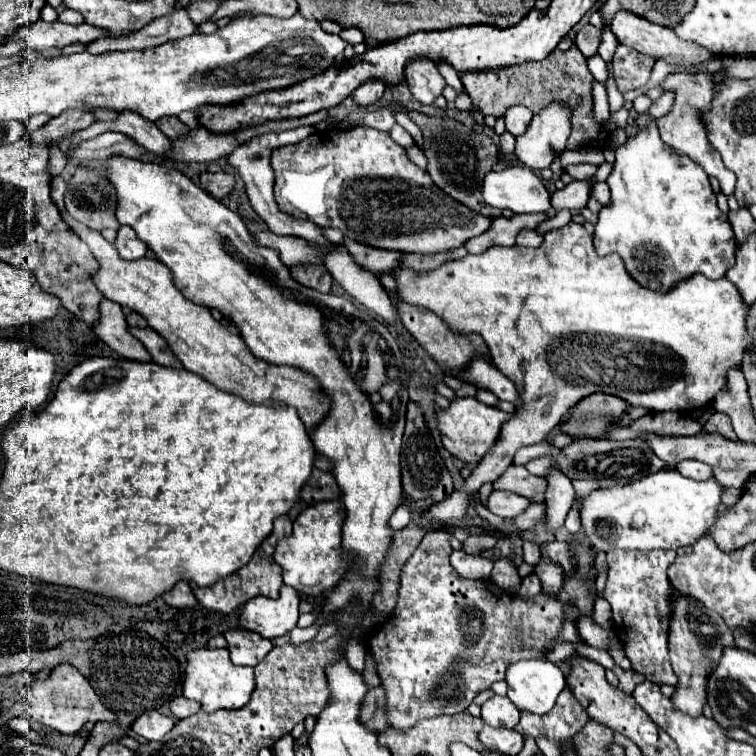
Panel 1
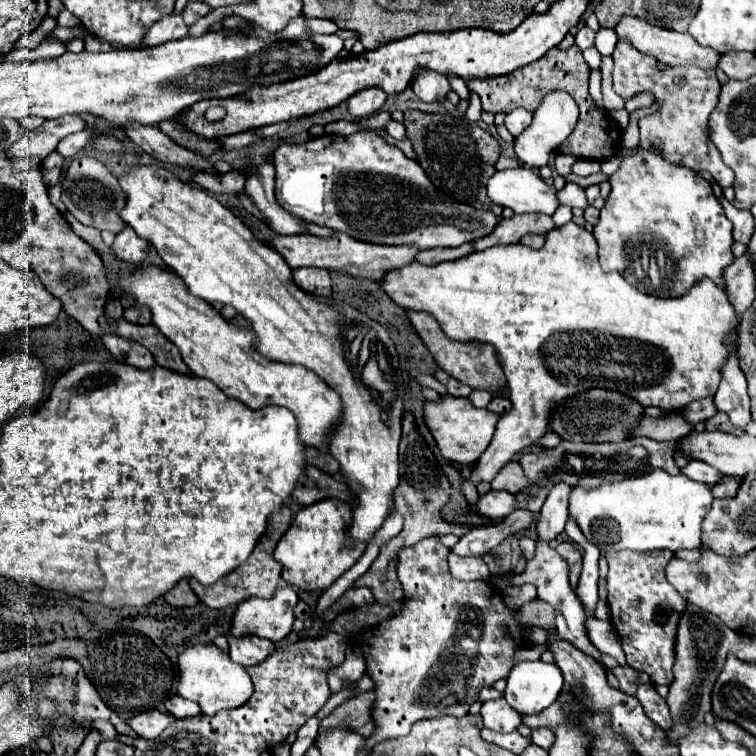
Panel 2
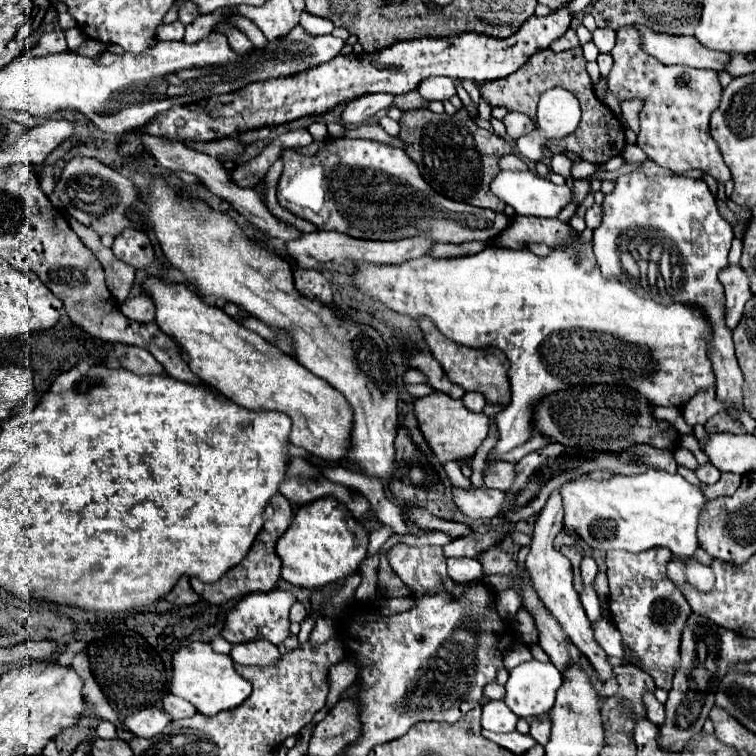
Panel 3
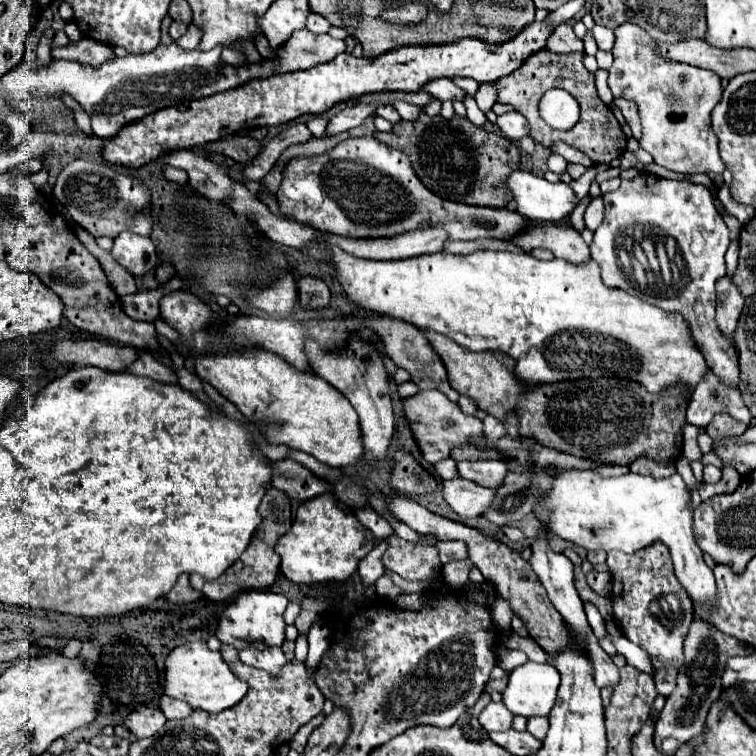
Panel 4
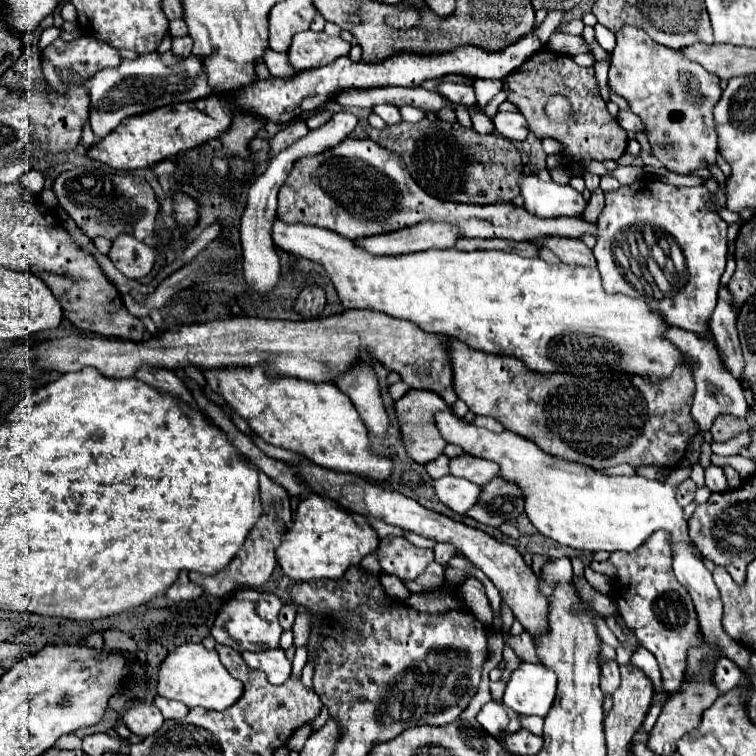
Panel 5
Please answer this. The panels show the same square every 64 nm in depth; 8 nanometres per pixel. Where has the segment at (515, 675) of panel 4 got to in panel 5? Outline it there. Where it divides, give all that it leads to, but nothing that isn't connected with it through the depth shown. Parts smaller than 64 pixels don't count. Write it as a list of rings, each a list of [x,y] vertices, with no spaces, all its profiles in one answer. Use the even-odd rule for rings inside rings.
[[[520,662],[520,666],[512,672],[506,692],[504,704],[522,714],[522,716],[546,716],[556,698],[558,678],[554,670],[542,664]]]

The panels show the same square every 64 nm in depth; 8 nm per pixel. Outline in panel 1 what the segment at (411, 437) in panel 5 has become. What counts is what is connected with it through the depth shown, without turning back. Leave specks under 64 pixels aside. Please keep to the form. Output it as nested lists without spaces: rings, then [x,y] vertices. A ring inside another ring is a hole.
[[[456,398],[454,402],[450,402],[448,410],[442,410],[442,414],[436,416],[438,420],[438,428],[442,432],[442,442],[446,446],[446,450],[450,450],[456,458],[460,458],[462,462],[468,464],[478,464],[496,444],[502,424],[508,422],[514,414],[506,414],[498,408],[486,406],[482,402],[478,402],[476,398]]]

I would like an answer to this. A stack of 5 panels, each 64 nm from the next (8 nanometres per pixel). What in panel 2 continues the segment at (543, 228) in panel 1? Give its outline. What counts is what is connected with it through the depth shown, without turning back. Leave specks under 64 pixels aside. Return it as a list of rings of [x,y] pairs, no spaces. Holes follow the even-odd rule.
[[[559,206],[552,215],[556,227],[561,227],[571,221],[573,218],[572,209],[567,206]]]

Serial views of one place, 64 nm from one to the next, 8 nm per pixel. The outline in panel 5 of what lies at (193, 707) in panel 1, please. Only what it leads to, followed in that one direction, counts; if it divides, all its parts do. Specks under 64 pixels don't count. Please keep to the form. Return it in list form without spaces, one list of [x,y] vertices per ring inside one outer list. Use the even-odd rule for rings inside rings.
[[[158,696],[158,698],[154,700],[154,704],[160,708],[160,712],[164,714],[164,718],[180,720],[180,718],[184,718],[184,716],[190,712],[190,708],[188,708],[186,704],[176,702],[176,700],[168,700],[168,698],[162,698],[162,696]]]

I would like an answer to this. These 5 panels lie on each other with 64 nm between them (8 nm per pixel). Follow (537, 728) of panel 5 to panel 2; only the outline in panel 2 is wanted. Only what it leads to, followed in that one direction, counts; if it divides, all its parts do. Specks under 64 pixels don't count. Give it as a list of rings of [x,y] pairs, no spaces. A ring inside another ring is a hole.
[[[534,730],[532,732],[532,742],[548,752],[554,744],[554,734],[550,734],[550,730]]]

